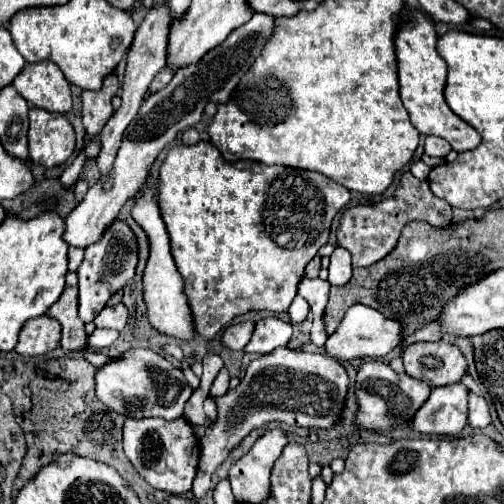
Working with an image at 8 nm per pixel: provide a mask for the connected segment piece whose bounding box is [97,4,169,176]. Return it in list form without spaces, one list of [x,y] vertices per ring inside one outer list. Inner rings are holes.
[[[161,4],[157,10],[149,10],[147,16],[145,16],[145,20],[143,20],[143,24],[141,24],[141,28],[139,28],[139,32],[135,32],[131,50],[127,54],[127,72],[125,72],[125,80],[123,80],[123,94],[121,94],[123,104],[109,118],[109,122],[105,124],[105,128],[99,134],[101,152],[97,156],[97,168],[99,168],[101,176],[105,176],[107,172],[111,172],[125,128],[137,116],[137,110],[139,110],[139,106],[141,106],[141,102],[145,98],[147,86],[151,84],[153,76],[167,64],[167,32],[169,32],[169,10],[167,10],[167,4]]]

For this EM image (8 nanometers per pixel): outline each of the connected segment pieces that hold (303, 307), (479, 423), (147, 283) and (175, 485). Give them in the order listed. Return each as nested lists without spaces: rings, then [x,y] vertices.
[[[295,296],[293,304],[291,304],[291,308],[289,308],[289,318],[291,318],[291,322],[293,322],[293,324],[301,324],[301,322],[307,318],[307,314],[309,314],[309,304],[307,304],[307,300],[301,298],[301,296]]]
[[[469,392],[469,424],[473,428],[485,428],[489,426],[491,416],[489,416],[489,406],[483,396],[477,396]]]
[[[157,188],[141,190],[141,196],[137,196],[131,214],[133,214],[133,220],[145,230],[145,234],[149,238],[149,260],[147,260],[147,266],[143,272],[143,302],[147,306],[147,320],[161,334],[183,340],[183,342],[191,342],[197,336],[195,324],[193,324],[193,314],[191,314],[191,304],[185,294],[183,278],[177,272],[175,260],[171,256],[169,232],[161,218]]]
[[[141,418],[125,420],[122,430],[125,455],[137,472],[153,488],[180,495],[191,492],[191,484],[199,468],[199,440],[193,426],[185,420],[163,420],[163,418]]]

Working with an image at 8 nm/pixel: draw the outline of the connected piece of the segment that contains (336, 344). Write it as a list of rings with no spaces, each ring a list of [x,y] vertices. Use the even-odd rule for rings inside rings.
[[[355,304],[349,308],[339,328],[325,342],[325,350],[331,358],[349,362],[357,358],[383,358],[399,344],[401,344],[401,326],[397,320],[387,320],[377,310],[363,304]]]

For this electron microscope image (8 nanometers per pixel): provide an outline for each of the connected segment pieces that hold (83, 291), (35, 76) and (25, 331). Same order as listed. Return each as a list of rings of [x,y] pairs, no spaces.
[[[115,220],[97,244],[85,248],[85,258],[77,270],[79,276],[79,318],[89,324],[103,310],[107,300],[123,288],[133,276],[137,266],[137,242],[131,228],[123,220]]]
[[[51,60],[25,64],[25,68],[13,80],[13,86],[31,106],[59,114],[71,110],[69,82],[59,66]]]
[[[39,316],[23,324],[15,352],[21,356],[41,356],[55,350],[59,338],[61,338],[61,324],[55,318]]]

